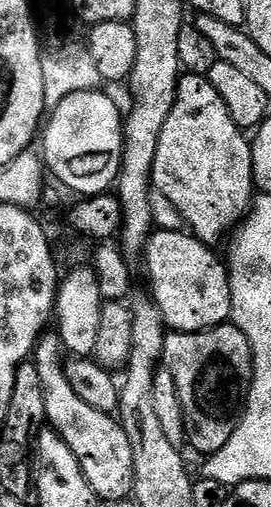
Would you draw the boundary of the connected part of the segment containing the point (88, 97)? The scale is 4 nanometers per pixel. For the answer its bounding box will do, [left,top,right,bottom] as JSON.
[43,89,125,196]

